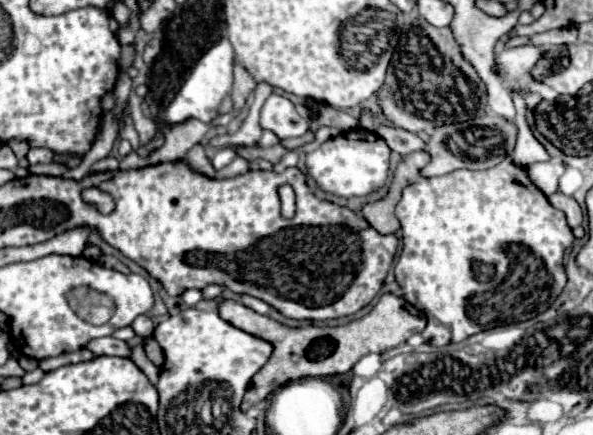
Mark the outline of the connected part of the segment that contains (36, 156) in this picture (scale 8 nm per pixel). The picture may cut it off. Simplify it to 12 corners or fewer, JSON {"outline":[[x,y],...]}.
{"outline":[[37,147],[29,149],[27,163],[51,163],[53,151]]}

